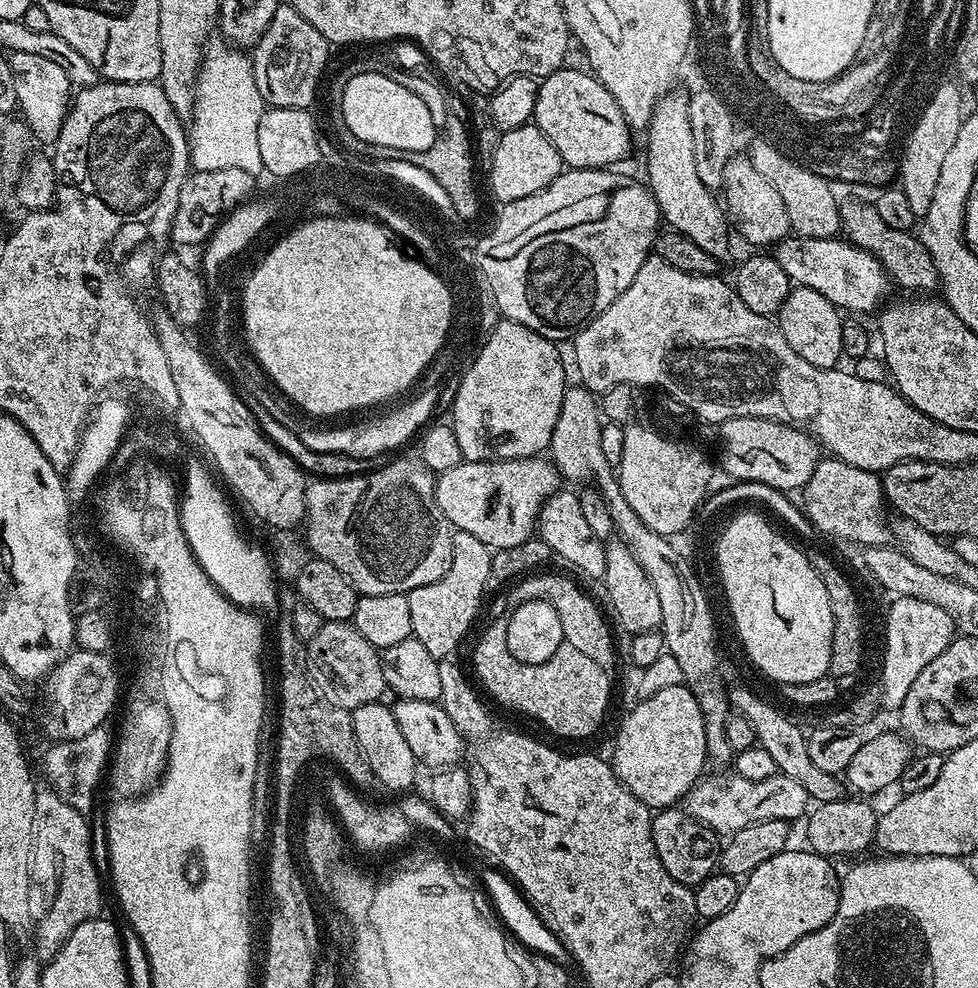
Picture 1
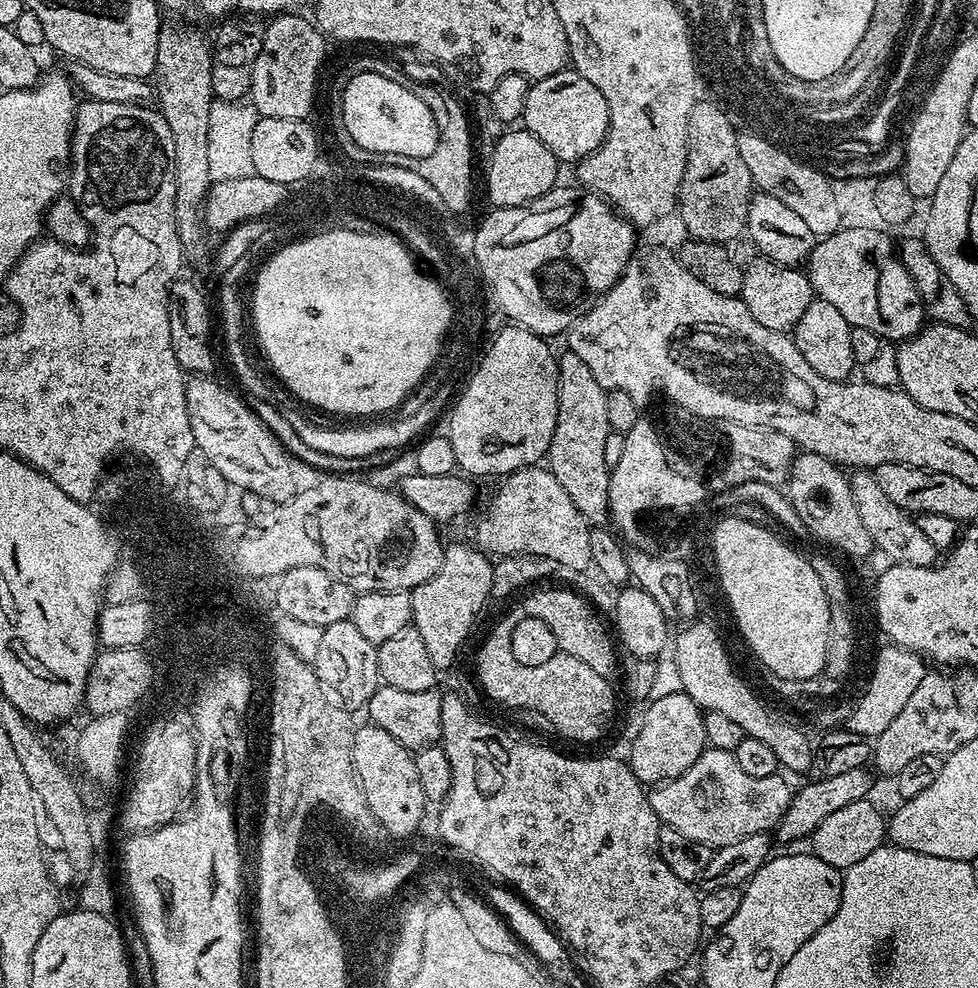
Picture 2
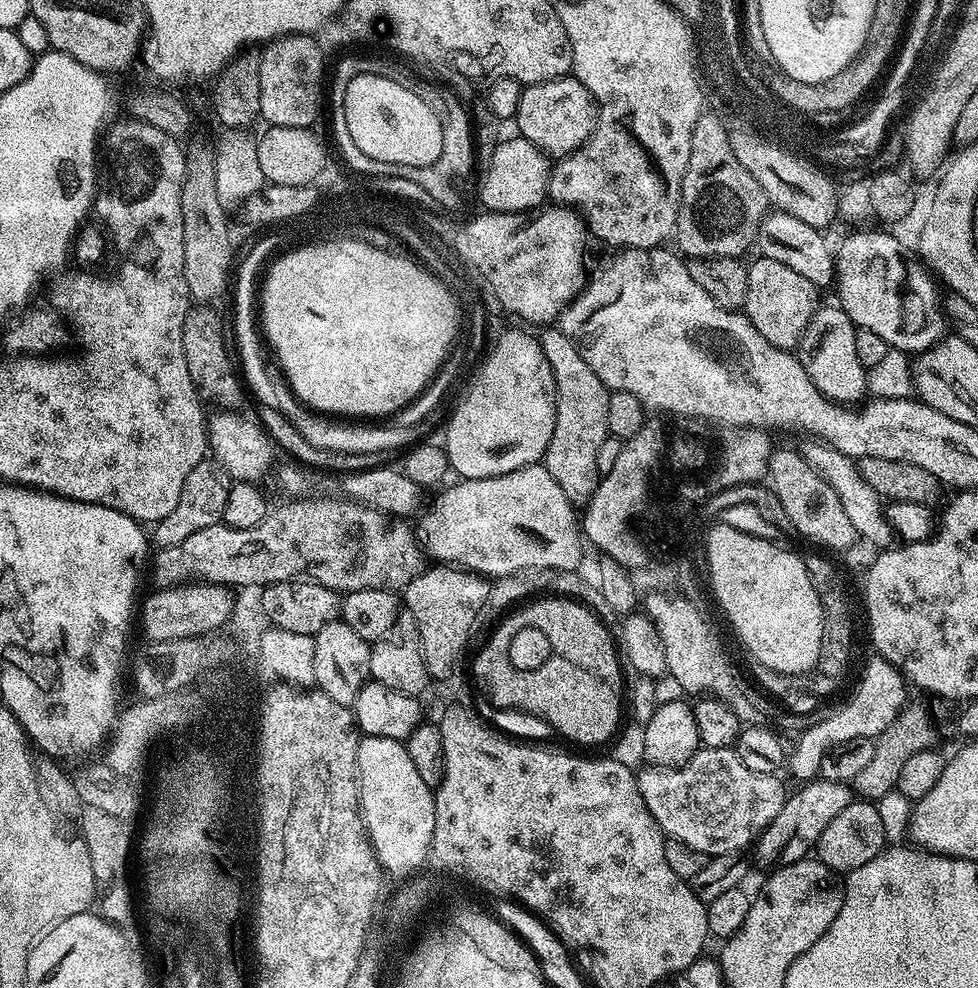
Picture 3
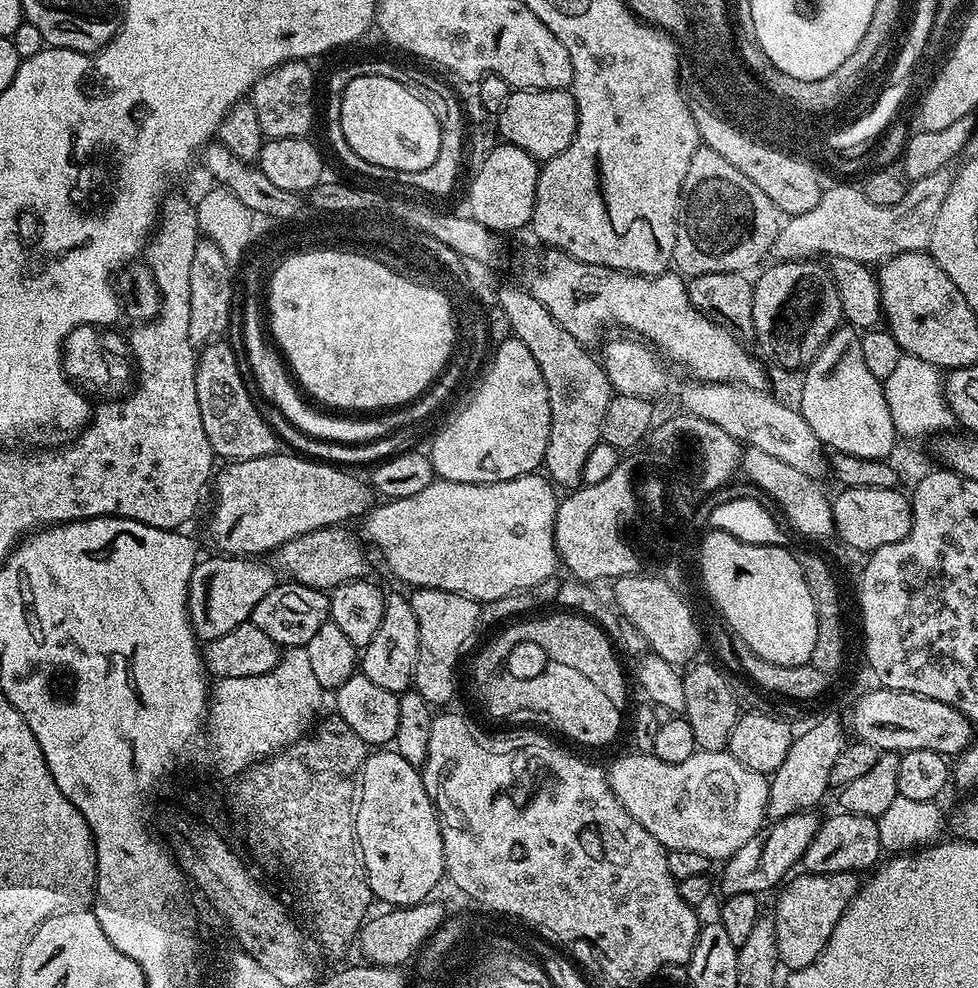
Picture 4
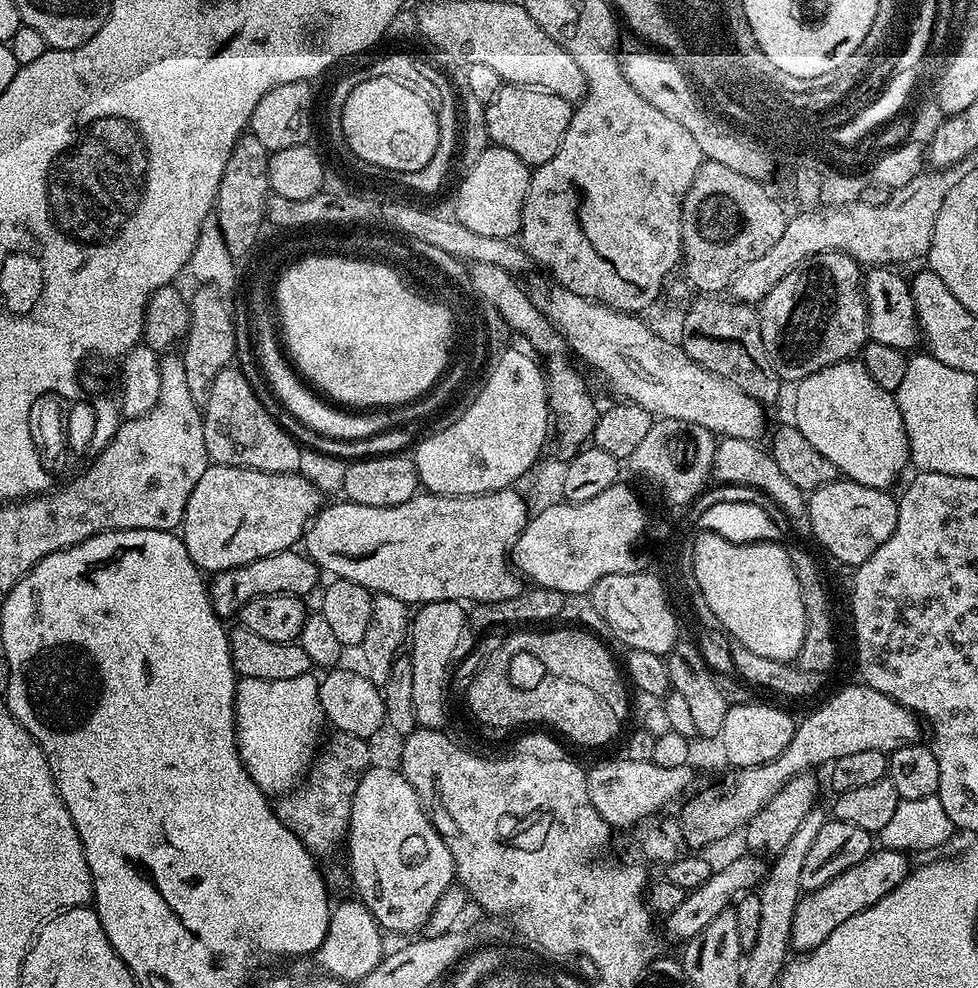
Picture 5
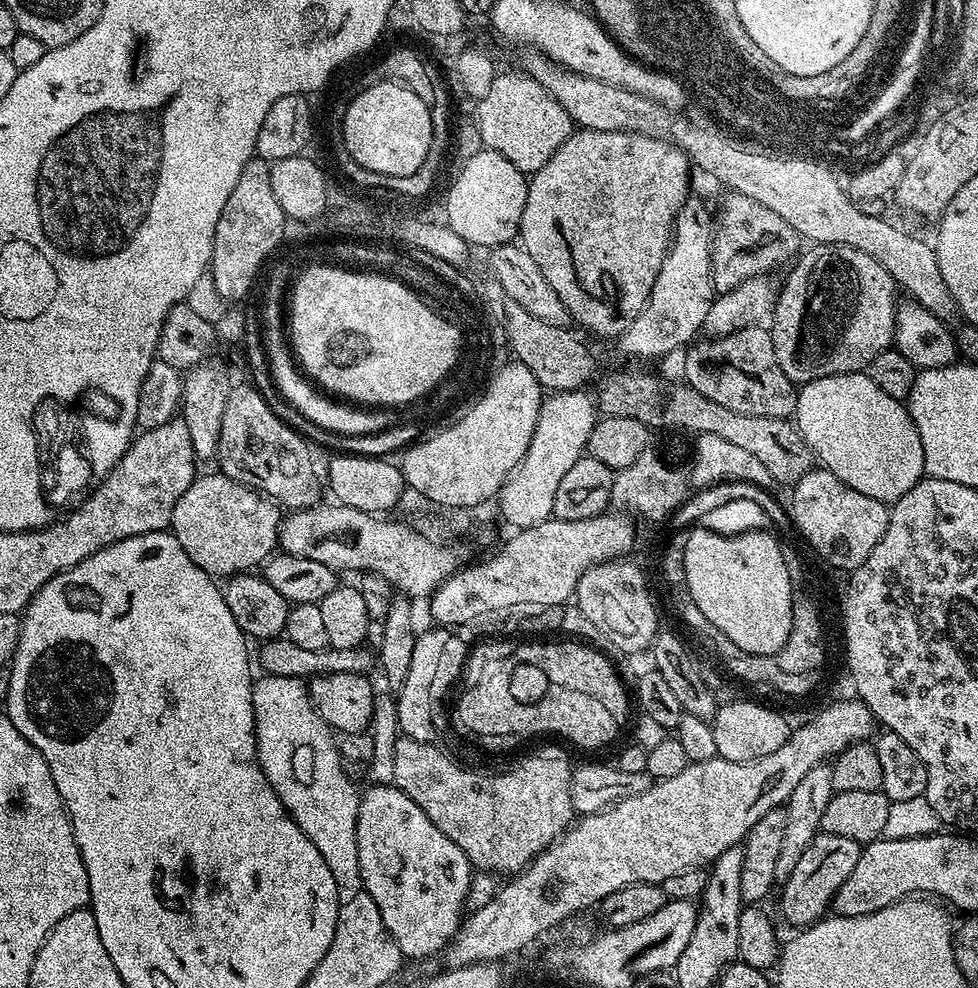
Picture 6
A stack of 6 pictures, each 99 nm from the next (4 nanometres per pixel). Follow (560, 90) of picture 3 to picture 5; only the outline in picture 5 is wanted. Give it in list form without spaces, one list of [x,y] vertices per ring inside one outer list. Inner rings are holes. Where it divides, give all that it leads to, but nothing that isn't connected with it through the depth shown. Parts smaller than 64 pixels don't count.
[[[505,84],[486,106],[486,130],[492,144],[502,146],[529,166],[545,164],[558,154],[566,126],[570,126],[573,105],[558,94],[544,92],[541,88],[528,88],[525,84]]]

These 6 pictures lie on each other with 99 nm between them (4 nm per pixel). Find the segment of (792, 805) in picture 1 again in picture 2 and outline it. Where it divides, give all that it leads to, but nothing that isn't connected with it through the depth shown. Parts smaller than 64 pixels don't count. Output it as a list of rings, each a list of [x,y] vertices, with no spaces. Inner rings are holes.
[[[705,747],[690,770],[651,789],[652,809],[661,825],[717,850],[748,835],[775,829],[786,814],[794,791],[793,785],[788,785],[782,777],[777,774],[770,778],[754,778],[738,766],[735,752]]]

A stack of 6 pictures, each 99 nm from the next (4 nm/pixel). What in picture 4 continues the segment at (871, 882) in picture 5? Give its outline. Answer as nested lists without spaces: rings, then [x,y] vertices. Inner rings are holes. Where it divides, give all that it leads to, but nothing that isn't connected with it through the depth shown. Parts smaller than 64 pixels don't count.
[[[801,871],[799,875],[793,875],[779,889],[780,897],[776,900],[774,911],[776,941],[780,947],[779,963],[783,967],[785,964],[788,970],[805,968],[819,958],[826,942],[830,942],[830,934],[834,934],[834,926],[838,926],[862,883],[861,877],[855,872],[818,874]]]

